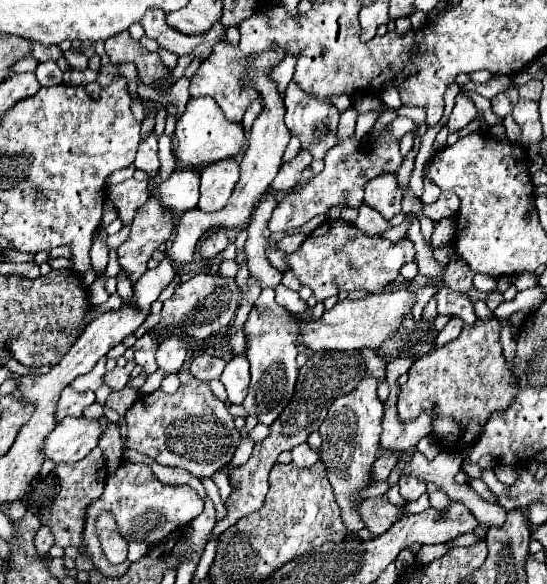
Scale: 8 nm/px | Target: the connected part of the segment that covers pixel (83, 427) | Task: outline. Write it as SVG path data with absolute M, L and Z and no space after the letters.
M66 417L46 437L42 455L54 463L76 463L98 445L100 433L102 427L98 419L88 421L84 417Z

